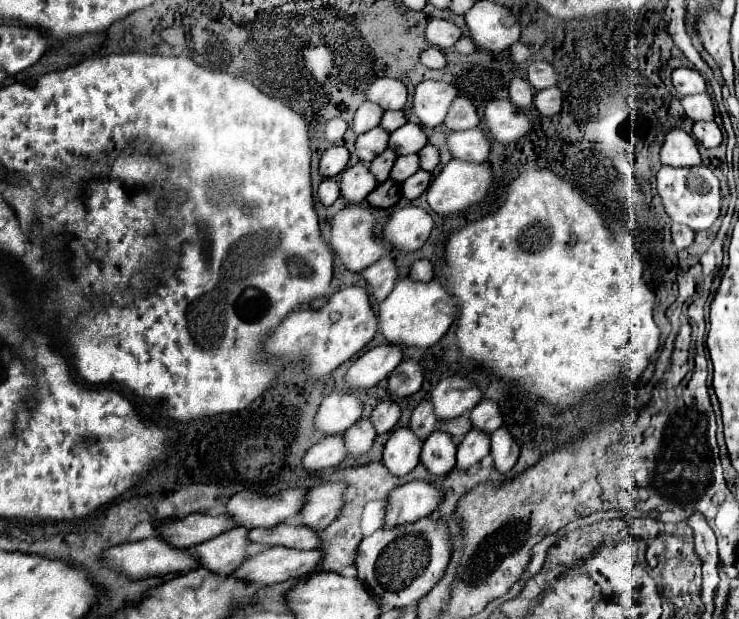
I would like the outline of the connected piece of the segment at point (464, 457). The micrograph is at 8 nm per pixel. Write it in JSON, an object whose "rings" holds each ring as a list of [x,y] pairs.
{"rings":[[[471,429],[457,447],[457,467],[467,471],[471,465],[479,463],[487,453],[489,453],[489,435],[485,435],[485,431]]]}

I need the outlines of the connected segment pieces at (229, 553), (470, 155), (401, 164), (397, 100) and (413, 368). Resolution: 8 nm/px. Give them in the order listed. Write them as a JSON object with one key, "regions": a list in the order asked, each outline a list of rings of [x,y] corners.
{"regions":[[[[235,527],[217,539],[209,539],[201,545],[195,545],[189,549],[201,563],[201,567],[207,567],[209,571],[221,573],[221,575],[231,575],[241,563],[245,563],[247,547],[249,547],[249,531],[245,527]]],[[[481,127],[451,133],[447,139],[447,145],[449,145],[449,151],[453,153],[455,159],[473,161],[473,163],[487,161],[489,151],[491,151],[489,139],[485,137]]],[[[401,155],[391,169],[391,179],[397,183],[403,183],[417,169],[419,169],[419,155]]],[[[381,77],[369,87],[367,99],[381,105],[385,111],[387,109],[403,109],[407,103],[407,87],[399,79]]],[[[405,359],[391,375],[389,375],[389,393],[393,399],[409,397],[421,389],[423,383],[423,365],[415,359]]]]}

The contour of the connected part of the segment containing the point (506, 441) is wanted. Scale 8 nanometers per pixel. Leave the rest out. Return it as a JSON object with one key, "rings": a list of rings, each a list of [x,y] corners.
{"rings":[[[499,427],[497,431],[493,431],[493,435],[491,435],[491,455],[495,457],[495,467],[501,473],[509,471],[517,463],[519,445],[515,443],[515,439],[509,433],[507,427]]]}

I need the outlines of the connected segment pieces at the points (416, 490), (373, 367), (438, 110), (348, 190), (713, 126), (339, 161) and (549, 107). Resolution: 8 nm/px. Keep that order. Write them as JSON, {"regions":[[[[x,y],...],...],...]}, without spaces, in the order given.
{"regions":[[[[409,481],[389,493],[385,525],[393,527],[401,523],[413,523],[421,517],[429,517],[443,497],[445,495],[441,495],[441,491],[437,491],[437,487],[433,487],[429,481]]],[[[395,343],[379,345],[365,351],[347,371],[347,385],[351,389],[367,389],[385,379],[403,361],[403,347]]],[[[421,81],[415,87],[413,95],[413,111],[419,117],[421,125],[437,127],[443,123],[453,99],[457,97],[457,89],[443,81]]],[[[357,163],[353,167],[347,167],[341,173],[341,195],[347,199],[347,203],[363,203],[367,195],[377,187],[377,179],[371,175],[367,163]]],[[[697,121],[693,123],[693,135],[703,147],[717,147],[721,143],[721,129],[715,121]]],[[[333,145],[323,153],[319,171],[323,177],[335,177],[345,169],[347,161],[349,161],[349,151],[343,145]]],[[[559,87],[537,91],[533,105],[537,107],[537,111],[541,115],[557,115],[561,111],[561,105],[563,105],[563,95],[561,95]]]]}

